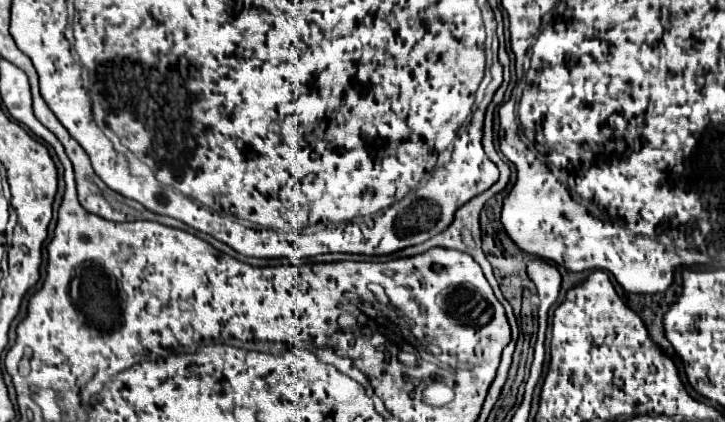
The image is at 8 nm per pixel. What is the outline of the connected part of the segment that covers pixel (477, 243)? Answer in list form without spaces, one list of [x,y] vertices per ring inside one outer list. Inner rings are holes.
[[[491,153],[489,155],[491,157],[491,161],[499,167],[499,171],[501,171],[501,177],[499,177],[499,181],[491,187],[491,189],[487,189],[483,195],[477,195],[477,197],[473,197],[469,203],[465,203],[461,209],[457,209],[457,213],[455,213],[455,219],[453,219],[453,223],[449,225],[449,229],[447,231],[443,231],[443,233],[439,233],[439,235],[435,235],[433,239],[429,239],[427,243],[421,243],[421,245],[417,245],[417,247],[409,247],[409,249],[405,249],[405,251],[401,251],[401,253],[395,253],[393,257],[409,257],[409,255],[419,255],[419,253],[425,253],[425,251],[429,251],[429,249],[433,249],[433,247],[445,247],[445,249],[457,249],[457,251],[463,251],[463,253],[469,253],[473,259],[477,259],[477,261],[485,261],[485,255],[483,255],[483,251],[481,251],[481,229],[479,229],[479,213],[481,213],[481,209],[483,209],[483,205],[493,197],[493,195],[497,195],[499,191],[503,191],[505,187],[507,187],[507,183],[509,183],[509,177],[511,177],[511,169],[509,169],[509,165],[503,161],[503,157],[499,155],[499,153]]]

